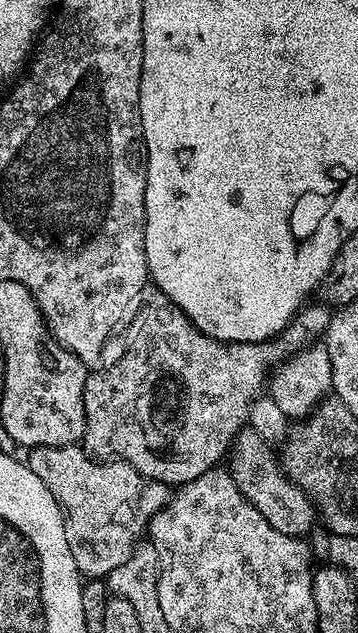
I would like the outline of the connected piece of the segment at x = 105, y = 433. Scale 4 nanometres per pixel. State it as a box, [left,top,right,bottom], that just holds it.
[80,285,332,485]

